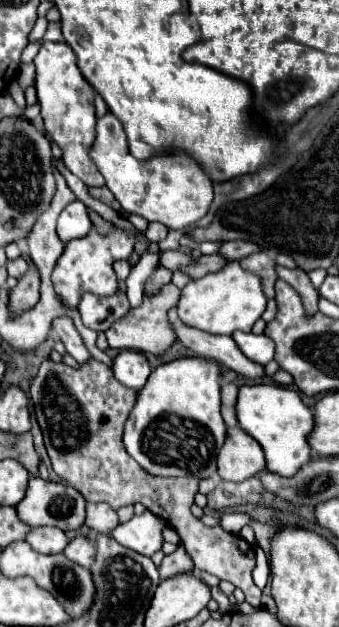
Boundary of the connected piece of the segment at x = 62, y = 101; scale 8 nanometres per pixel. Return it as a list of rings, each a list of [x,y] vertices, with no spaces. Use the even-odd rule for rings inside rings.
[[[45,41],[35,57],[35,67],[37,67],[37,77],[35,77],[37,101],[41,105],[41,117],[45,123],[47,137],[61,147],[63,163],[73,175],[77,175],[89,189],[103,187],[105,179],[87,155],[95,139],[95,123],[97,123],[93,107],[93,89],[81,75],[75,53],[67,43]]]

